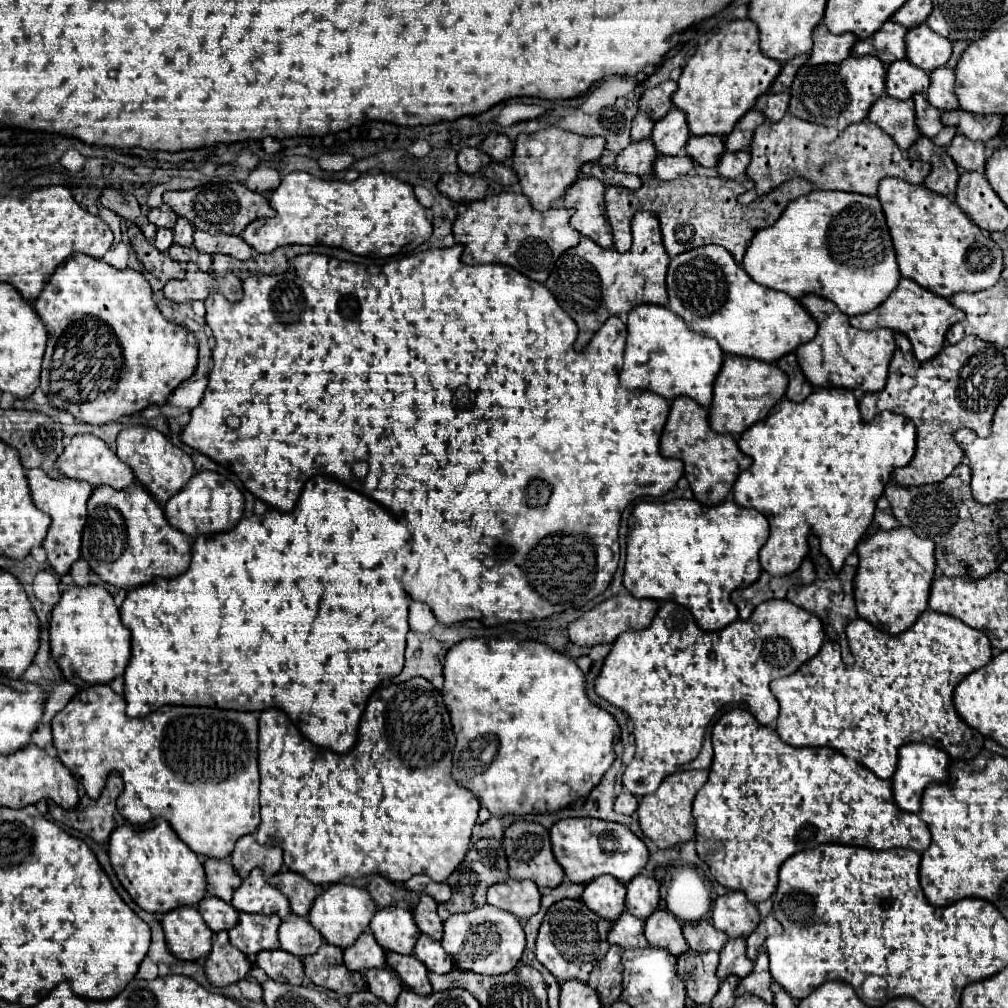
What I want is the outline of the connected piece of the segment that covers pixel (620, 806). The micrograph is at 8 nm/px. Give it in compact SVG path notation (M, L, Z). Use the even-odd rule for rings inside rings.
M623 790L617 800L615 800L615 810L619 814L627 814L627 816L633 816L635 810L637 810L637 798L633 794L629 794L627 790Z

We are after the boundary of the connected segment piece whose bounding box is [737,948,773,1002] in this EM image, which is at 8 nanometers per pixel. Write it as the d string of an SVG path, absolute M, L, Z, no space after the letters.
M763 948L759 952L759 958L755 962L755 968L749 976L745 976L739 986L737 986L737 994L755 994L759 998L763 998L765 1002L773 1002L773 992L771 992L771 974L769 974L769 958L767 958L767 950Z

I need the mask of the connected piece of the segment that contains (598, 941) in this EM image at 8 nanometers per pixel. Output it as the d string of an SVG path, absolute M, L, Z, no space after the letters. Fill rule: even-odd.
M561 900L553 904L543 918L537 936L535 956L559 982L567 982L567 980L587 982L593 964L605 958L609 950L609 942L607 942L609 928L611 922L599 918L581 900Z

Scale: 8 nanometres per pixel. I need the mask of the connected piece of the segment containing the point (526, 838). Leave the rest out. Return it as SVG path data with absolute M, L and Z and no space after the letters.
M515 822L505 830L503 848L509 862L509 876L513 880L533 880L539 888L557 888L565 874L561 864L555 860L549 842L549 830L535 822Z

